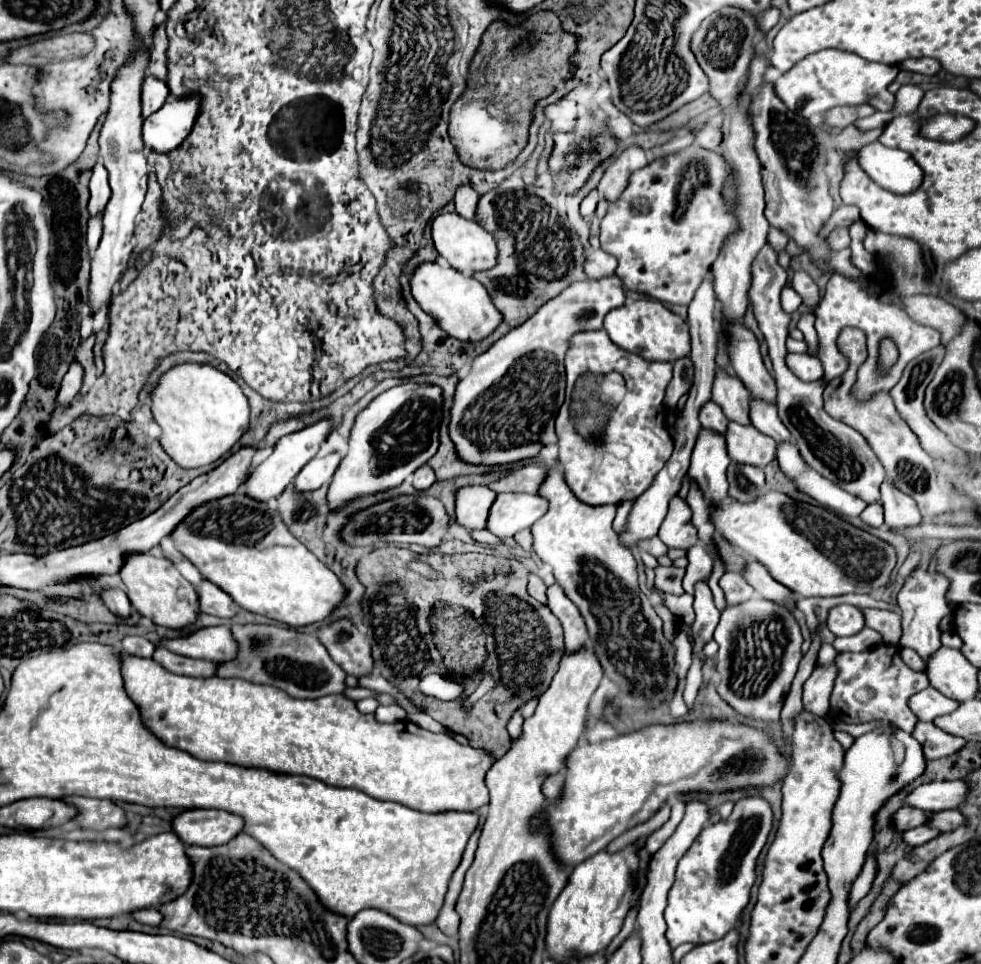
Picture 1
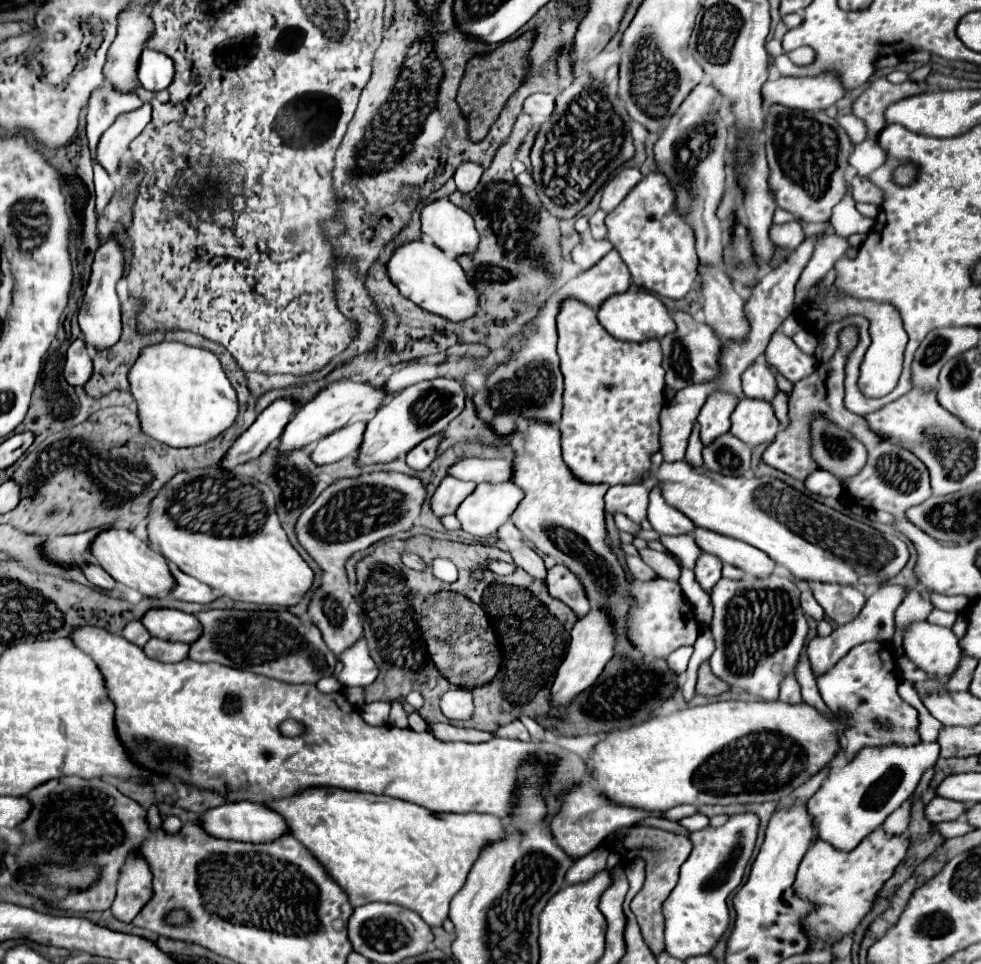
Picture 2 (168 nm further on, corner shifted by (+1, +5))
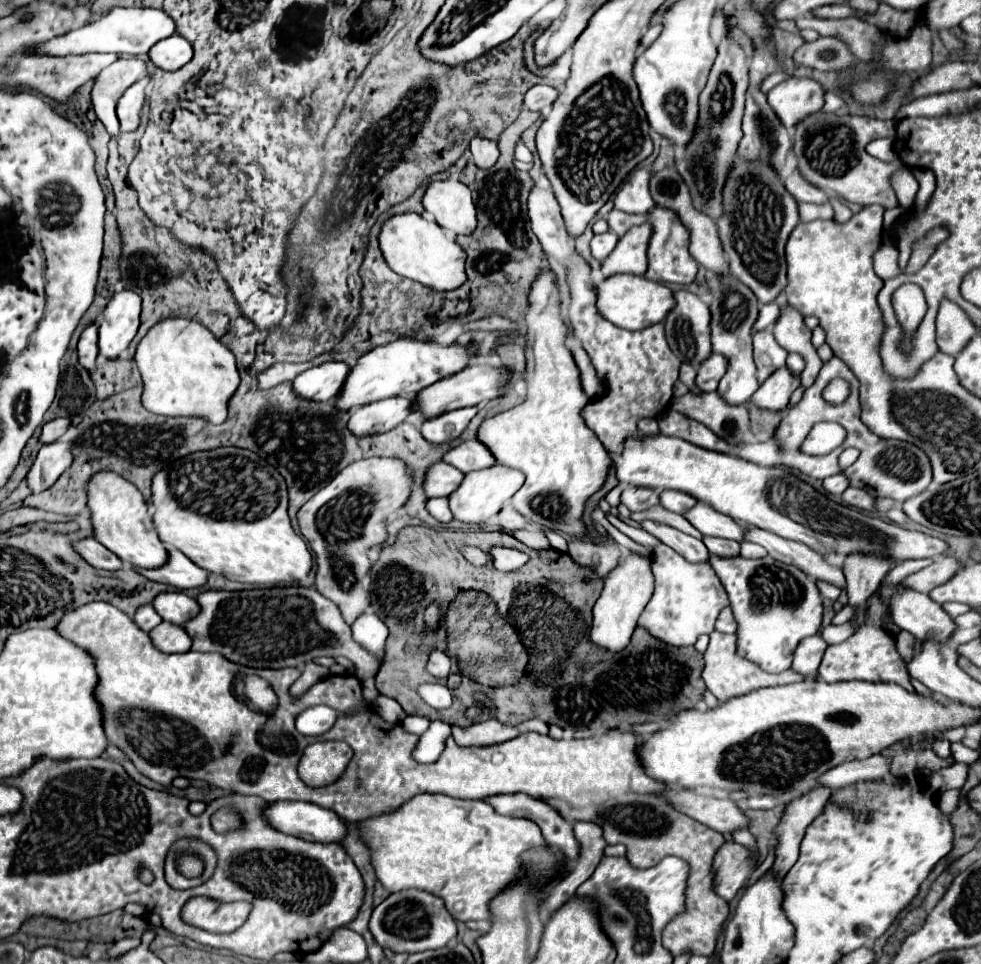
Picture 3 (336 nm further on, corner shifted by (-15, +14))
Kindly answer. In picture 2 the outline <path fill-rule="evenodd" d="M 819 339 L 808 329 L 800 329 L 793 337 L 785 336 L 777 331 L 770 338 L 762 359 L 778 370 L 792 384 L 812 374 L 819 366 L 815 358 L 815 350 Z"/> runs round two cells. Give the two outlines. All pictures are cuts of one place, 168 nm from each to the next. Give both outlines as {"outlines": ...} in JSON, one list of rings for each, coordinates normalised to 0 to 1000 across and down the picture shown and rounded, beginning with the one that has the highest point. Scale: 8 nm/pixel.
{"outlines":[[[[821,340],[815,341],[811,348],[807,350],[807,353],[809,353],[815,364],[825,367],[831,366],[832,360],[835,356],[835,352],[832,352],[831,346]]],[[[796,343],[787,348],[777,372],[807,398],[819,394],[835,380],[830,367],[815,364],[807,350],[800,349]]]]}

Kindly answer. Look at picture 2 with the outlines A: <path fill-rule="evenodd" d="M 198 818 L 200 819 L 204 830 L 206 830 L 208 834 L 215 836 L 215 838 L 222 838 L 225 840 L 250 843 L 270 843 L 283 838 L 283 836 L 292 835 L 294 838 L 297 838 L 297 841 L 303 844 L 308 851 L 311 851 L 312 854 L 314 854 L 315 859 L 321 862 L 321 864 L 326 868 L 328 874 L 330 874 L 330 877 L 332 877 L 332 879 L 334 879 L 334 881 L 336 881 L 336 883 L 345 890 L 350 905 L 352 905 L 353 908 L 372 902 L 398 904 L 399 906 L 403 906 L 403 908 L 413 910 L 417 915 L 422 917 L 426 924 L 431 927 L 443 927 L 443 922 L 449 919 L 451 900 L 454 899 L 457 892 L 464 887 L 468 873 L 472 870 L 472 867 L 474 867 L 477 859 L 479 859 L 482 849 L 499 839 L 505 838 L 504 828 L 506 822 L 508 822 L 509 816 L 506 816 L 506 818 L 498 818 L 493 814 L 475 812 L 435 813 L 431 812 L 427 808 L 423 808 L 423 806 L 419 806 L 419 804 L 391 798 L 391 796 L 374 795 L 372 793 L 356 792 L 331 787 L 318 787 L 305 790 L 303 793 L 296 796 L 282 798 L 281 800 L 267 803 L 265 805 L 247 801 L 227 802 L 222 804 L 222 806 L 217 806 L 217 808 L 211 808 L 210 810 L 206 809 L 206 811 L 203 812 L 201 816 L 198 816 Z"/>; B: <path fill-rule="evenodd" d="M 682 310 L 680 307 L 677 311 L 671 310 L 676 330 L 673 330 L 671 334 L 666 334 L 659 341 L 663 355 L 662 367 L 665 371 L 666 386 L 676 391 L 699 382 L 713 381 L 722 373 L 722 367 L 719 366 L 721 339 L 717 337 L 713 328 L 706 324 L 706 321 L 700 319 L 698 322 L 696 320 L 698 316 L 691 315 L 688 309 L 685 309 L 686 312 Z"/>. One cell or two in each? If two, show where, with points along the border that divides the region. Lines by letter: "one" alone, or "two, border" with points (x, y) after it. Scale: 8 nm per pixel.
A: two, border (266, 805), (275, 809), (285, 819), (289, 834)
B: one

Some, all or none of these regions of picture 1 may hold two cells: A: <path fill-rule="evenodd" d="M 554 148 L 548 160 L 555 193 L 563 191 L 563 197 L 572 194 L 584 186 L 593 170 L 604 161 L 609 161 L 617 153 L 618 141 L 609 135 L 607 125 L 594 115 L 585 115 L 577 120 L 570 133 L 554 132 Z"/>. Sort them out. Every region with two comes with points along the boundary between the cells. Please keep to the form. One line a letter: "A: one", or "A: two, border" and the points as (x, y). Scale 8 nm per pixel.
A: one

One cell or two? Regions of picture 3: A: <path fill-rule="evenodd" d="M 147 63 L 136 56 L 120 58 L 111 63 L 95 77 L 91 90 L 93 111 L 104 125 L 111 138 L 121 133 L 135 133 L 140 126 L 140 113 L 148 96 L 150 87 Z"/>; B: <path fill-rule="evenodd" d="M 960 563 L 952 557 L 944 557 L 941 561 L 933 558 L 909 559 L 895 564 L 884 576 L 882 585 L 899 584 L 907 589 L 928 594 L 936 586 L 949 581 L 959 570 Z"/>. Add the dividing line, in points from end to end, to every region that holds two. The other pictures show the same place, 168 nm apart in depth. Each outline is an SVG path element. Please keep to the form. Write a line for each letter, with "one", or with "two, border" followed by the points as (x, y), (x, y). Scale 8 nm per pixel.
A: two, border (147, 75), (136, 80), (118, 98), (115, 113), (118, 117), (119, 129), (121, 131)
B: two, border (934, 559), (928, 566), (908, 574), (898, 583)

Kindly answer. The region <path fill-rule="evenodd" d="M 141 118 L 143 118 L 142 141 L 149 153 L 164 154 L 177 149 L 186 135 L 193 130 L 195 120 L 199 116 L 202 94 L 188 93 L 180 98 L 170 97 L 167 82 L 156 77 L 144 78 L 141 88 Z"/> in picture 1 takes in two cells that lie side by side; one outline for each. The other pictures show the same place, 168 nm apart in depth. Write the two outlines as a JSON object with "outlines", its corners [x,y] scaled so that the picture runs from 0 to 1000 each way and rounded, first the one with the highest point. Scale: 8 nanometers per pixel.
{"outlines":[[[[159,80],[147,81],[144,91],[144,122],[151,123],[153,119],[164,113],[164,110],[173,102],[173,92],[170,85]]],[[[206,98],[173,101],[162,115],[146,124],[145,146],[152,159],[167,160],[180,155],[197,135],[203,120]]]]}

